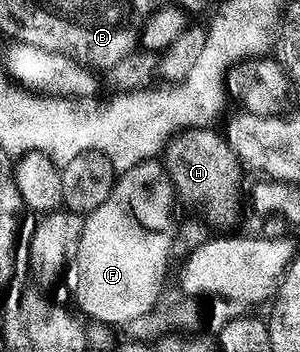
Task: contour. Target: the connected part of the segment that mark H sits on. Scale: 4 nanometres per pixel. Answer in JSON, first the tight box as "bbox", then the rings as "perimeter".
{"bbox":[160,127,244,228],"perimeter":[[[187,127],[167,140],[160,156],[174,186],[174,194],[190,207],[195,207],[211,228],[230,227],[238,219],[244,207],[244,168],[236,153],[228,145],[225,134],[214,132],[210,127]]]}

